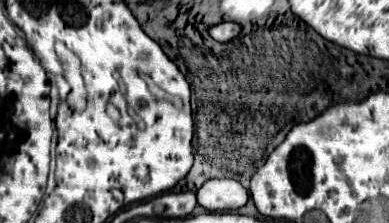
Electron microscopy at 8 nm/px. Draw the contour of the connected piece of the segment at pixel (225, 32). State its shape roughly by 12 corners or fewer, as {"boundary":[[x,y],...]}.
{"boundary":[[222,22],[210,28],[218,42],[230,42],[242,32],[236,22]]}

